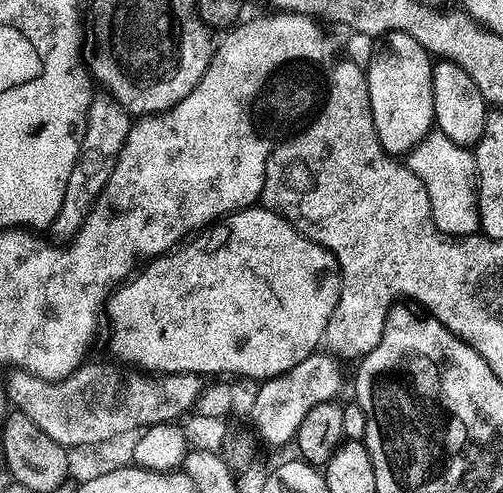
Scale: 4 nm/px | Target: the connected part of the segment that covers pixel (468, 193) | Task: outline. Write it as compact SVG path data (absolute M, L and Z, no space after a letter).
M441 131L429 132L410 152L407 165L423 181L435 225L444 235L474 235L480 230L477 207L477 161L468 149L455 145Z

